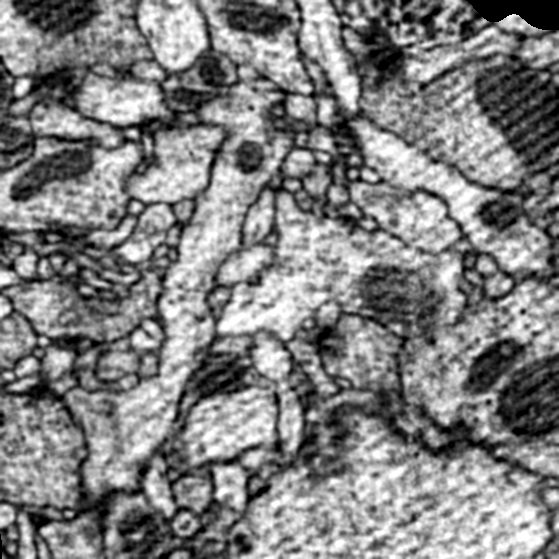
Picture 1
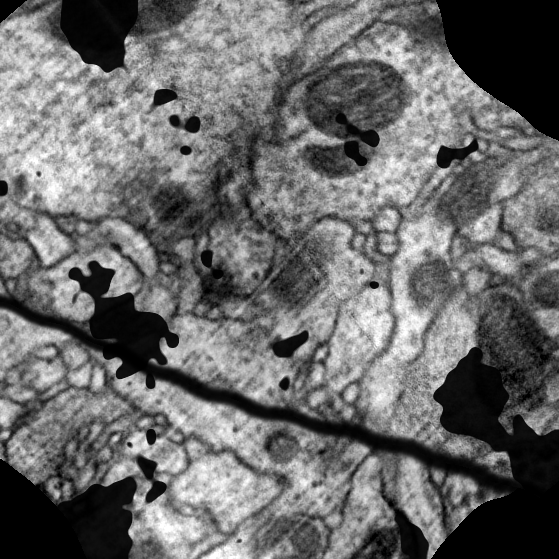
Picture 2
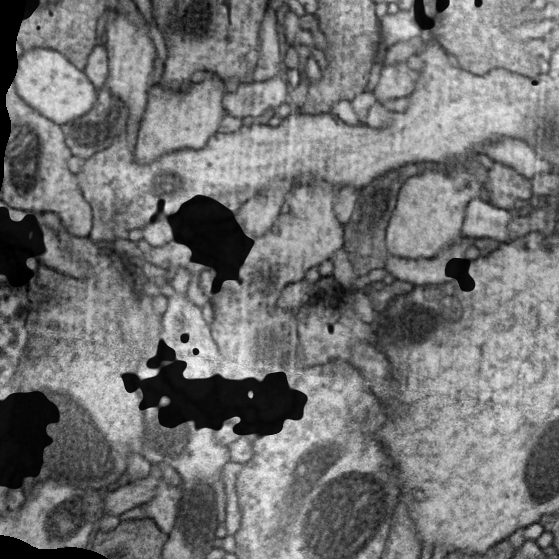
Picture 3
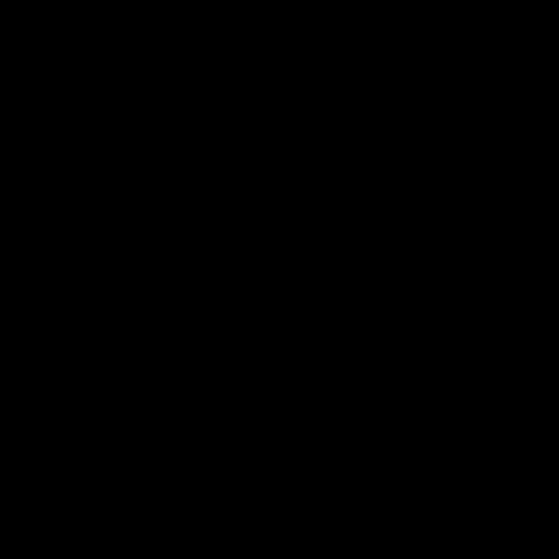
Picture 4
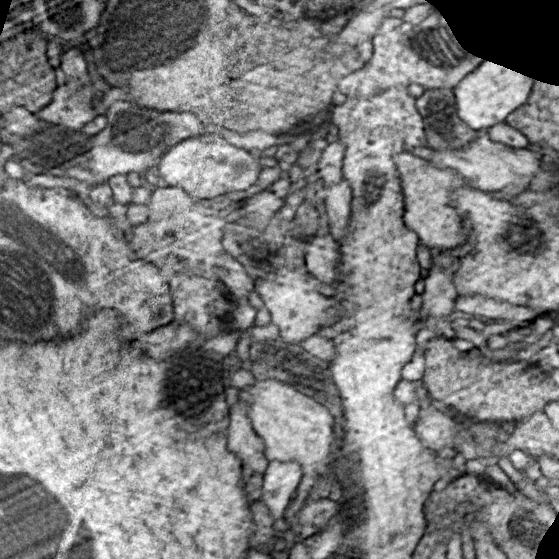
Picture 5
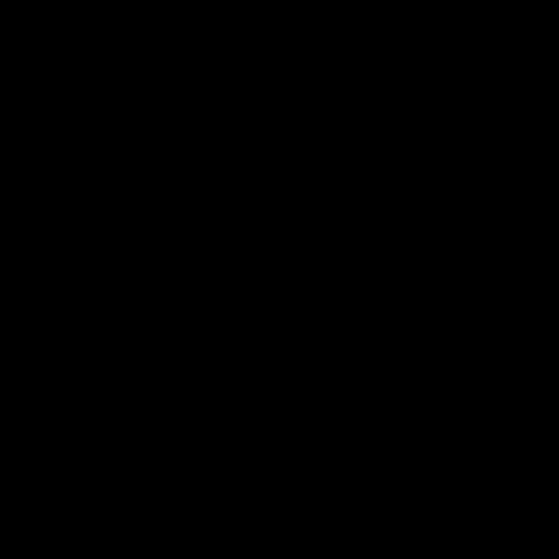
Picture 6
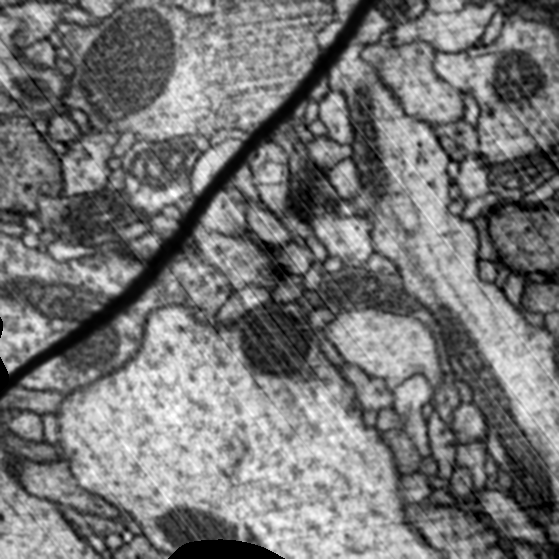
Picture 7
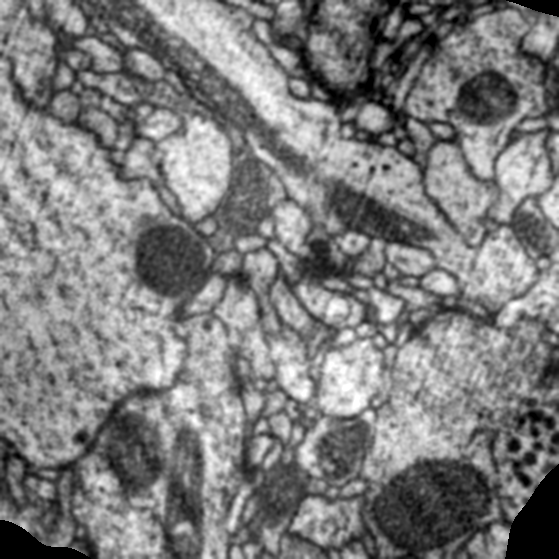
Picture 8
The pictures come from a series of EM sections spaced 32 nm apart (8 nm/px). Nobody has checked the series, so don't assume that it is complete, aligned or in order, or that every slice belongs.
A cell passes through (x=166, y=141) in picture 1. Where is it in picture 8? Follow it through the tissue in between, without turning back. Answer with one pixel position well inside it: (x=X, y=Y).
(x=464, y=199)

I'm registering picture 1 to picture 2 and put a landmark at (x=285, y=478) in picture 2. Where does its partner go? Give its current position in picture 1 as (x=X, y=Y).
(x=234, y=132)

